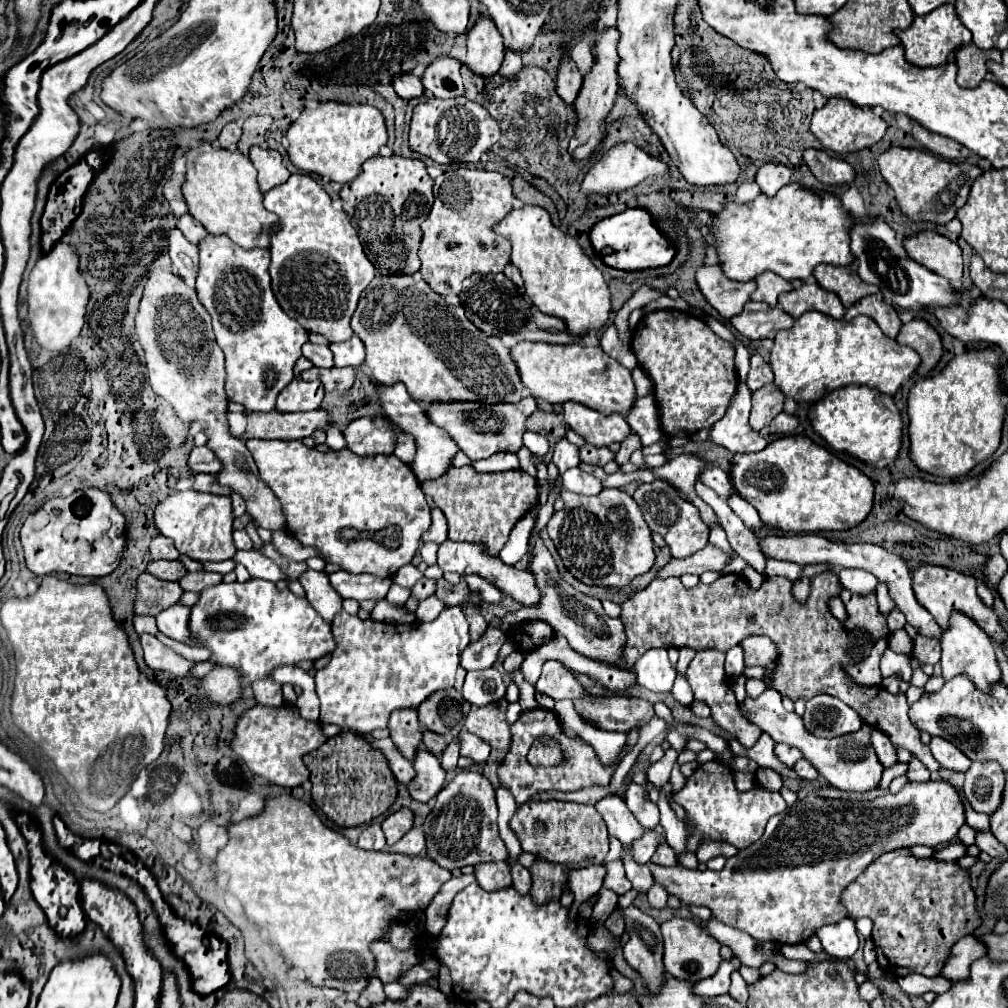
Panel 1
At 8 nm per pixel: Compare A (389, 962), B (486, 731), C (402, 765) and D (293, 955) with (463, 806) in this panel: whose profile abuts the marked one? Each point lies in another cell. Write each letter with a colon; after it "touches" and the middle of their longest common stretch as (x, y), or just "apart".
A: apart
B: apart
C: apart
D: touches (437, 863)

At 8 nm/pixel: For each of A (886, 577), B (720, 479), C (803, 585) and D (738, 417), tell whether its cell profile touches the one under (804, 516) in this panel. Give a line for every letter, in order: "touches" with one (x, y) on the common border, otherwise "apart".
A: touches (802, 533)
B: touches (732, 481)
C: apart
D: touches (753, 452)

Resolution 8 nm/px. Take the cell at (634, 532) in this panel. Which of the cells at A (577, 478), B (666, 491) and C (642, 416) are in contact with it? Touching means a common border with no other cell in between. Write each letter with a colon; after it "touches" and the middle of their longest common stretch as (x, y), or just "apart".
A: touches (582, 494)
B: touches (642, 514)
C: apart

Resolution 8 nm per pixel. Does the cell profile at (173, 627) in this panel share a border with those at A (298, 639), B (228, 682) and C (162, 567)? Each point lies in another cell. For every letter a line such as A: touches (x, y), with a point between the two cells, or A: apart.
A: touches (187, 626)
B: apart
C: apart

